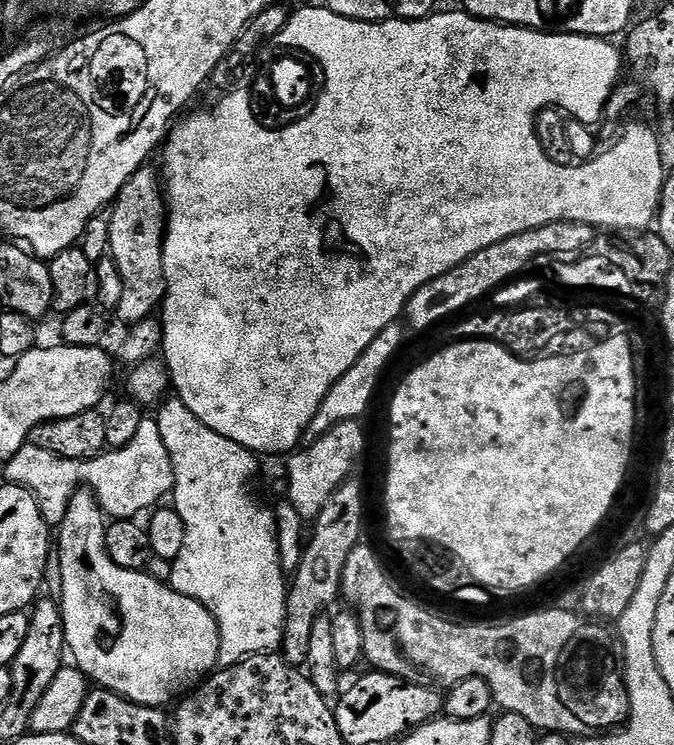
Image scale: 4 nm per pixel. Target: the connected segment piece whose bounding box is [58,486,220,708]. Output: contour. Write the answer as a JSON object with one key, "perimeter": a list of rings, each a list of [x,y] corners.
{"perimeter":[[[87,486],[77,488],[70,498],[70,506],[66,506],[66,518],[62,518],[62,522],[58,526],[58,532],[60,532],[60,596],[58,595],[58,603],[60,617],[64,623],[64,643],[67,655],[70,657],[71,663],[79,668],[93,685],[107,688],[108,691],[125,696],[127,700],[132,700],[135,704],[144,704],[147,708],[160,708],[168,703],[171,705],[177,697],[201,683],[217,667],[220,659],[220,635],[216,619],[210,614],[210,610],[206,610],[206,606],[202,606],[194,598],[186,598],[182,594],[178,594],[167,583],[156,580],[148,572],[122,570],[122,566],[118,566],[118,562],[114,562],[114,558],[110,558],[110,554],[106,554],[105,527],[106,515],[100,508],[92,489]]]}

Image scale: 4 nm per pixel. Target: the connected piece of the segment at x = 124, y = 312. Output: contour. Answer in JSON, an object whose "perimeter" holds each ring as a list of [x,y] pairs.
{"perimeter":[[[152,166],[139,168],[122,186],[110,211],[108,252],[118,270],[122,292],[114,315],[131,326],[147,320],[161,307],[164,298],[164,230],[166,227],[166,193],[162,176]]]}

